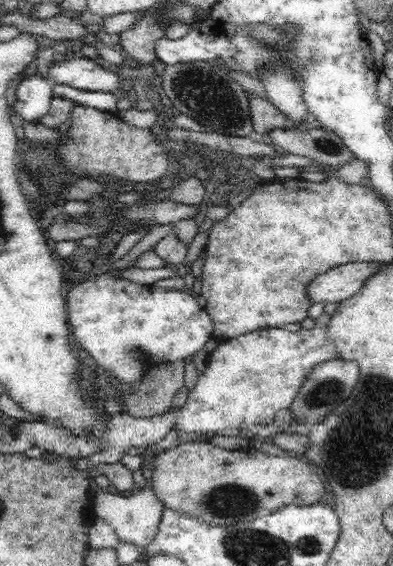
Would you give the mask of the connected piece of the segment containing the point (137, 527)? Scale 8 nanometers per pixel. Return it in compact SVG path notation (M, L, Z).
M149 476L146 479L146 487L135 495L123 496L112 493L103 493L98 490L97 498L93 503L94 514L102 518L114 531L121 541L146 548L158 533L162 519L164 505L153 495Z

